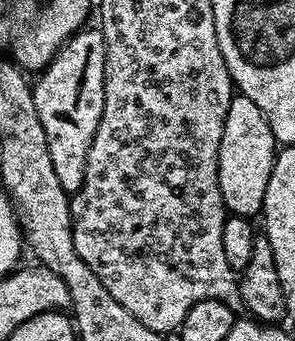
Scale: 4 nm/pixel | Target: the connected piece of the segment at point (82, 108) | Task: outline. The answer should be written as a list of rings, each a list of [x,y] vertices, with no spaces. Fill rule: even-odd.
[[[84,27],[74,33],[38,77],[33,92],[41,127],[45,127],[45,139],[49,139],[53,171],[61,187],[65,187],[69,195],[74,195],[85,179],[89,147],[93,135],[97,135],[97,123],[101,123],[105,103],[105,39],[102,29]]]

